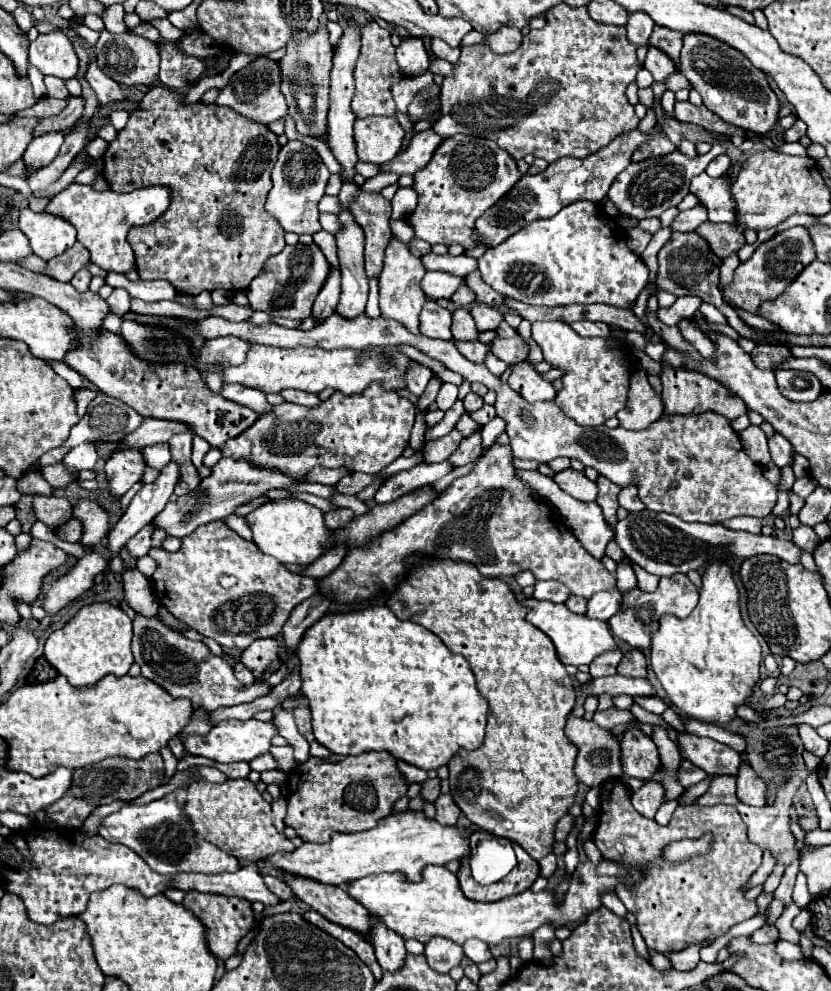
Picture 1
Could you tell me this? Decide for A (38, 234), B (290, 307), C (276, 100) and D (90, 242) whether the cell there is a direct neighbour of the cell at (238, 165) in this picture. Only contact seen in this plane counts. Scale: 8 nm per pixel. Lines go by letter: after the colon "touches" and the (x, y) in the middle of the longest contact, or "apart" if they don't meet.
A: apart
B: touches (263, 266)
C: touches (241, 114)
D: touches (146, 223)

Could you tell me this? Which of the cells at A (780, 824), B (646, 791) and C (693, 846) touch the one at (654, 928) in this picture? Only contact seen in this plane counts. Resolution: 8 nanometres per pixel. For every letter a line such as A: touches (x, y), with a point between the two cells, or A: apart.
A: touches (746, 830)
B: touches (636, 809)
C: touches (684, 839)

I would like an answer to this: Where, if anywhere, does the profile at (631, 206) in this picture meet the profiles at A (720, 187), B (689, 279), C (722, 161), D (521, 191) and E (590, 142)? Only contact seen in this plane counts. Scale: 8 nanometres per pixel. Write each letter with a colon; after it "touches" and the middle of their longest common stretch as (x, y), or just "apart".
A: touches (693, 178)
B: apart
C: touches (713, 158)
D: touches (616, 178)
E: apart

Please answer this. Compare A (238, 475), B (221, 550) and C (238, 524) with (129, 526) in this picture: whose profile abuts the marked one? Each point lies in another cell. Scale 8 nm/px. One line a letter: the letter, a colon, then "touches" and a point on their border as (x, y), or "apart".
A: touches (160, 511)
B: apart
C: apart

